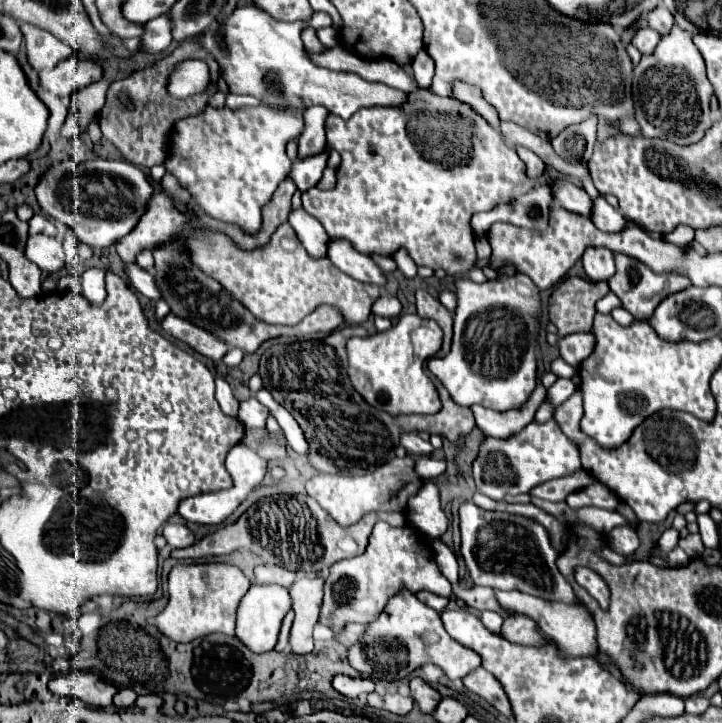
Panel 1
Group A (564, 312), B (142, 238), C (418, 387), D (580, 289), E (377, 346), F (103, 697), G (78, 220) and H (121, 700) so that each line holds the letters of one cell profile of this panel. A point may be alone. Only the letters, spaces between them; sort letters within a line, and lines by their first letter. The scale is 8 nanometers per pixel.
A D
B
C E
F
G
H

